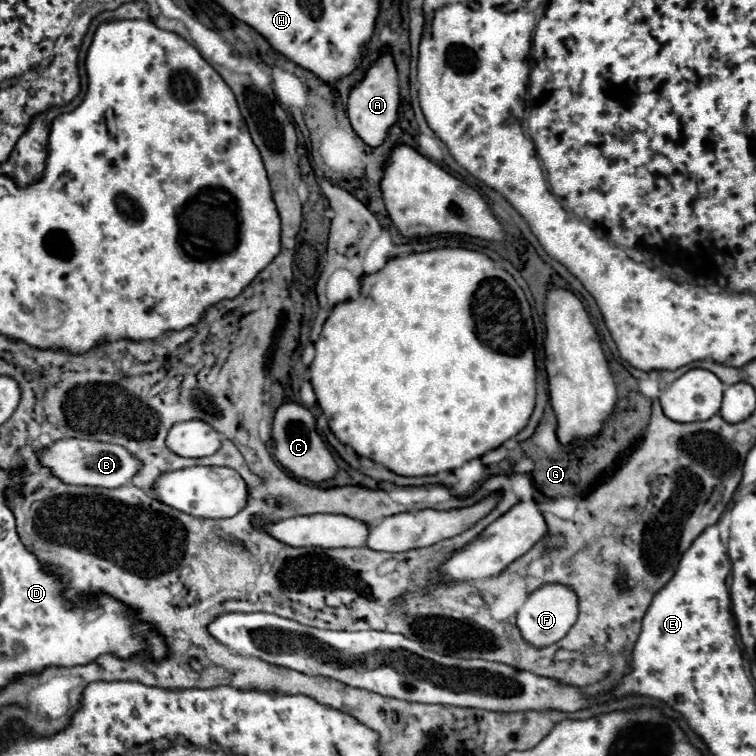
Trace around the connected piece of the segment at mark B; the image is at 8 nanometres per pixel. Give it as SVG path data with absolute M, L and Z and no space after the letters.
M60 439L36 453L42 467L46 467L54 477L66 485L92 485L92 487L120 487L130 481L140 469L140 461L132 459L128 451L120 445L86 441L86 439Z

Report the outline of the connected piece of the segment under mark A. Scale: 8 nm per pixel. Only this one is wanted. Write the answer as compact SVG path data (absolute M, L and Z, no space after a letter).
M384 53L364 75L362 83L350 91L348 99L348 117L358 133L358 137L370 145L380 147L390 131L390 127L398 119L398 107L400 107L400 87L398 87L398 73L392 57Z

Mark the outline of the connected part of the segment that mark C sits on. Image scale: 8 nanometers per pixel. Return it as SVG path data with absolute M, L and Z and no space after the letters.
M284 403L278 407L274 415L272 441L274 441L274 457L280 461L282 467L286 467L298 479L306 479L310 483L322 483L332 479L338 471L332 453L328 451L322 437L316 433L314 415L304 405Z

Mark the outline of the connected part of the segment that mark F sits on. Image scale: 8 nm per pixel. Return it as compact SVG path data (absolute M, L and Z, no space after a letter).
M550 583L528 595L522 611L516 617L516 627L520 629L520 635L526 643L540 649L540 647L548 647L560 641L572 629L572 625L576 623L576 617L578 617L576 593L566 585Z

